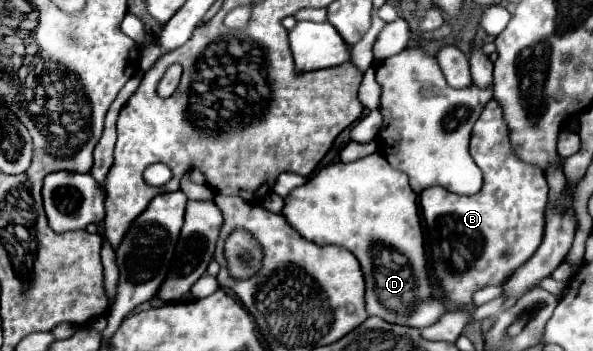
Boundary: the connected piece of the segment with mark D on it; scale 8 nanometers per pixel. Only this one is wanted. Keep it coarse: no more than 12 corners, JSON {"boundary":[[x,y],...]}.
{"boundary":[[380,152],[292,190],[284,218],[342,246],[366,310],[420,330],[448,312],[406,174]]}

